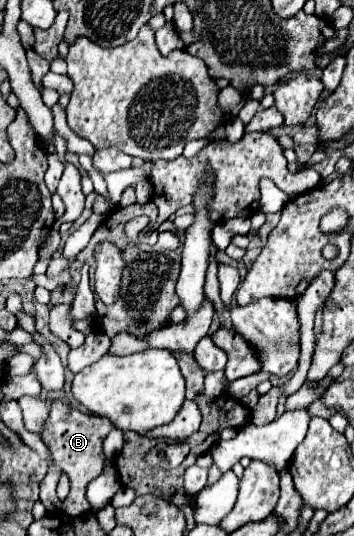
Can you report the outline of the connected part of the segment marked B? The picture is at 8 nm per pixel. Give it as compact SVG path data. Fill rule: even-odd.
M59 399L53 401L49 419L47 419L47 427L41 433L41 439L51 449L53 459L55 459L55 467L51 467L45 475L45 479L40 482L40 500L45 505L47 512L54 512L62 505L56 494L61 473L67 473L69 481L71 481L71 493L69 493L71 495L71 517L77 517L77 515L89 511L89 501L85 499L87 483L93 481L103 471L103 463L105 463L103 439L107 437L107 433L111 429L113 429L113 423L109 423L109 419L105 419L105 417L81 413L81 411L65 405ZM48 487L51 487L51 490L48 490Z

